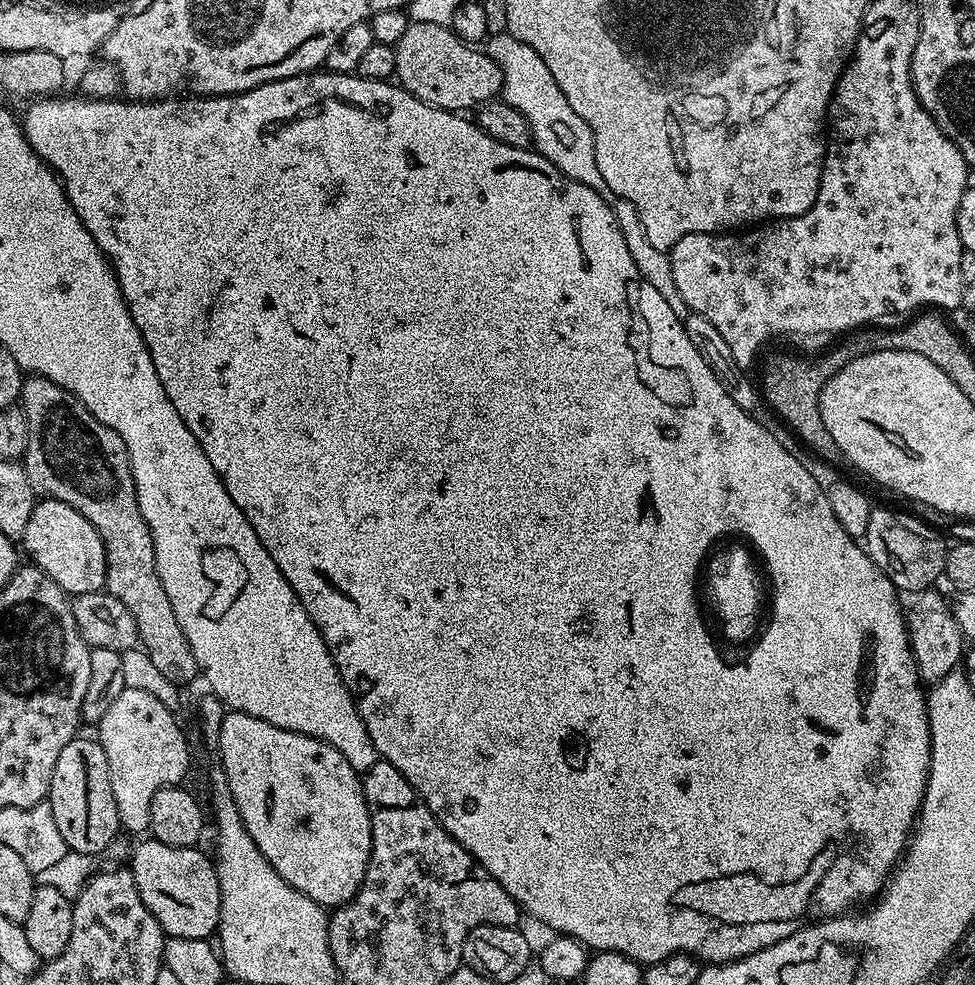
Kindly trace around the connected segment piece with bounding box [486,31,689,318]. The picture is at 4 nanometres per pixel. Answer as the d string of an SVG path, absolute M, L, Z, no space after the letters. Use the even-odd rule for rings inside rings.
M508 31L497 36L489 36L486 41L486 51L502 70L503 100L514 106L514 110L520 111L526 122L530 122L535 151L545 156L554 166L558 166L562 174L590 186L590 190L598 193L611 206L614 218L618 218L618 226L626 238L630 258L634 258L634 266L638 266L638 274L642 274L642 278L646 278L646 282L650 282L650 286L654 286L654 290L658 290L662 298L666 298L674 314L678 314L681 318L689 315L686 302L682 302L682 294L678 294L678 286L674 286L671 255L657 250L650 243L650 238L646 238L646 229L642 227L642 218L638 218L638 210L634 210L634 206L630 206L626 198L614 194L614 190L606 186L598 170L598 161L594 159L594 138L590 126L586 126L586 122L582 122L582 118L574 114L574 106L570 106L570 102L566 102L566 94L558 90L558 82L554 82L554 74L550 74L546 62L538 58L538 54L531 46L526 46L526 42L518 42L518 38L511 36Z

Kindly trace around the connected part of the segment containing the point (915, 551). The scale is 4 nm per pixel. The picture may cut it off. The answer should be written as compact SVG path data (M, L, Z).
M873 507L866 534L862 537L868 557L901 593L922 592L933 587L936 579L944 576L949 545L927 524L908 512L895 512L892 508Z

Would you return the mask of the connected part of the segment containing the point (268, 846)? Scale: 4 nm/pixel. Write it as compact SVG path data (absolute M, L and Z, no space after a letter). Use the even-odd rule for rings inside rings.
M225 711L224 721L220 727L218 747L220 747L218 764L224 769L228 779L230 794L238 806L238 814L242 814L242 822L246 826L246 830L250 834L250 838L254 838L254 846L258 846L258 850L262 850L266 862L270 862L270 866L274 866L274 870L278 870L278 874L282 874L282 878L286 878L286 882L290 882L290 886L294 886L294 890L306 894L306 898L318 902L326 910L335 910L352 900L364 880L372 853L372 827L364 797L361 773L355 772L351 763L346 762L346 758L342 758L342 754L338 754L338 750L334 750L334 746L330 746L318 738L310 738L306 734L270 726L270 722L262 722L262 718L254 718L245 712Z

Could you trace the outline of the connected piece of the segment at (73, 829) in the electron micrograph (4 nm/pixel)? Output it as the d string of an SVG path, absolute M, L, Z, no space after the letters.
M77 738L66 742L54 766L54 778L50 778L46 803L54 810L54 823L58 825L66 846L80 856L96 856L106 851L112 839L121 835L118 806L110 786L110 766L99 739Z

